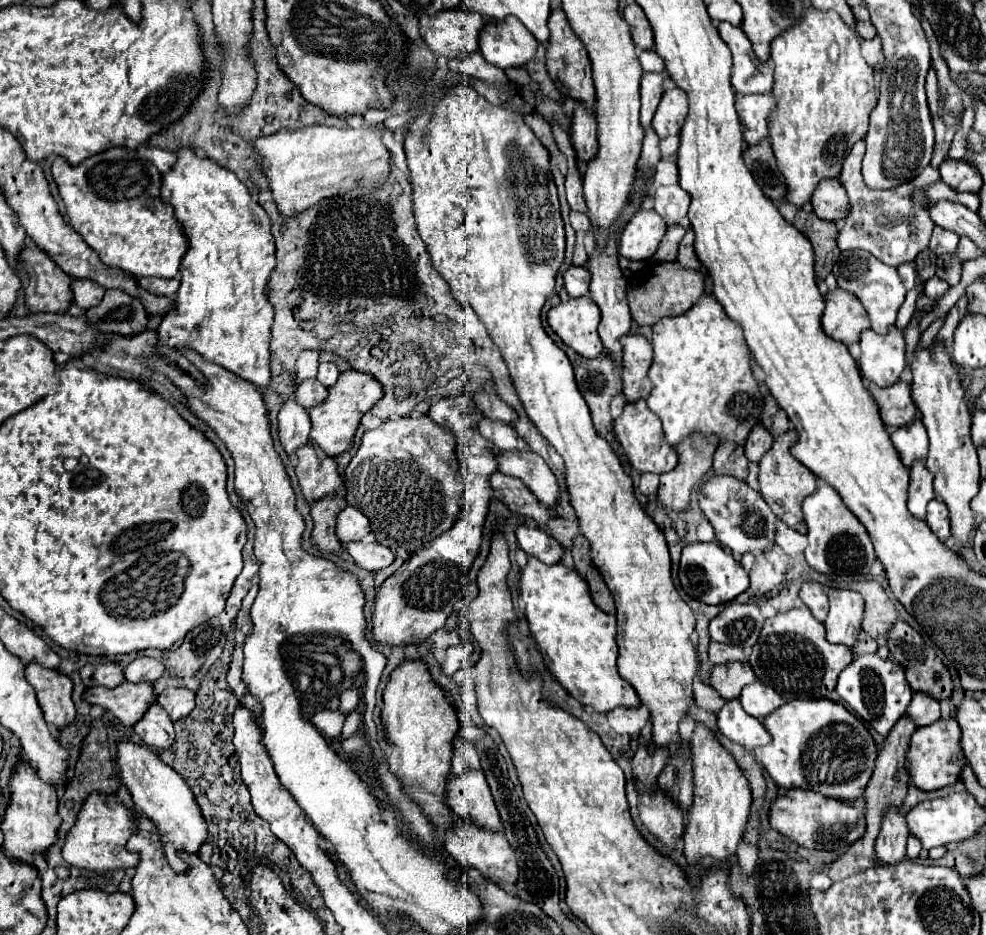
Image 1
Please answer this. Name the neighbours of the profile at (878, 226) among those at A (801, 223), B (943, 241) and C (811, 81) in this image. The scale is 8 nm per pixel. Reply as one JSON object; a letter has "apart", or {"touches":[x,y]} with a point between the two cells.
{"A":{"touches":[837,242]},"B":{"touches":[931,236]},"C":{"touches":[847,156]}}

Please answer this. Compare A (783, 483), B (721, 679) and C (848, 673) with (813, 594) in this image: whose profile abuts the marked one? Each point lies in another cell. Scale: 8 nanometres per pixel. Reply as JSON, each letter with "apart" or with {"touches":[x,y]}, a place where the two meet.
{"A":"apart","B":"apart","C":"apart"}

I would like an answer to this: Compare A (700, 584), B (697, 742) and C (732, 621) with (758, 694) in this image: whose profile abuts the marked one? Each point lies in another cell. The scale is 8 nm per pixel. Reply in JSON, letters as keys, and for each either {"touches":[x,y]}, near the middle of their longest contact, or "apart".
{"A":"apart","B":"apart","C":"apart"}

